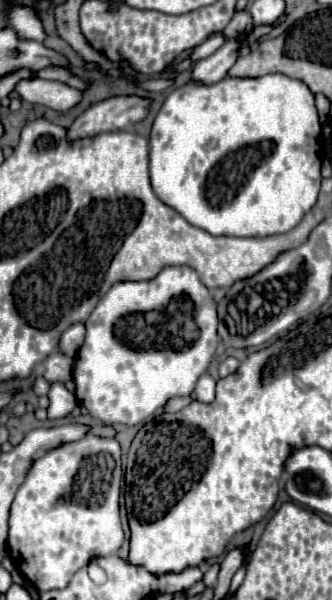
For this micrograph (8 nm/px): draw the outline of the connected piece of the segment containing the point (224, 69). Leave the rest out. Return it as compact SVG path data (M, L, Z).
M228 40L220 50L216 50L212 56L198 60L192 68L192 78L200 80L204 84L214 84L222 78L226 78L228 70L234 66L238 58L238 40Z

